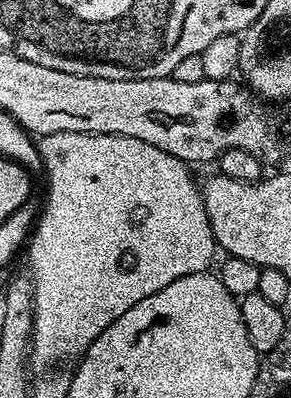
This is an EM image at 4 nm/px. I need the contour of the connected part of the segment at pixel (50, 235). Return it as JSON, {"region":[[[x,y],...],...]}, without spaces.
{"region":[[[59,131],[52,133],[46,137],[40,138],[39,148],[41,152],[41,163],[43,173],[49,176],[49,198],[45,201],[45,209],[40,210],[39,216],[35,222],[35,228],[31,233],[31,240],[27,245],[27,253],[29,249],[29,269],[31,280],[33,282],[33,332],[31,334],[31,353],[38,357],[41,361],[65,361],[68,357],[77,359],[84,354],[89,348],[89,344],[101,334],[102,331],[115,319],[119,319],[119,315],[123,315],[123,311],[131,311],[131,307],[135,307],[135,303],[139,303],[142,299],[147,299],[147,295],[155,295],[155,291],[163,291],[163,287],[167,287],[167,283],[175,283],[175,279],[179,279],[183,275],[195,275],[196,273],[204,273],[210,268],[209,265],[213,261],[213,253],[218,252],[217,243],[213,240],[213,232],[211,231],[211,223],[207,219],[207,211],[205,204],[201,198],[201,190],[198,182],[193,182],[193,177],[189,174],[190,166],[178,159],[175,155],[167,155],[167,151],[159,151],[159,147],[151,147],[151,143],[143,143],[143,139],[131,139],[130,137],[120,137],[119,135],[107,135],[106,133],[76,133],[75,131]]]}

